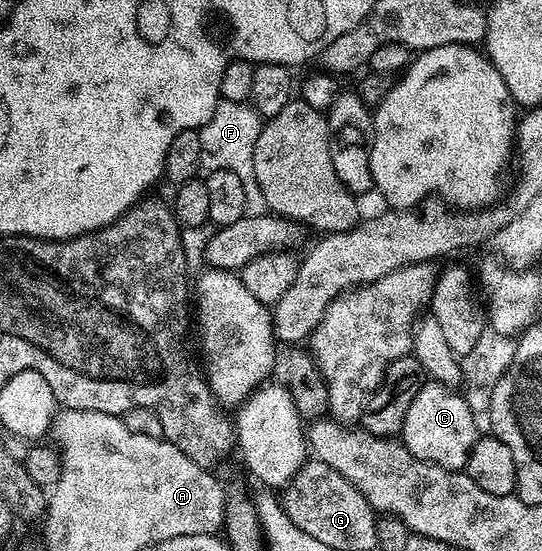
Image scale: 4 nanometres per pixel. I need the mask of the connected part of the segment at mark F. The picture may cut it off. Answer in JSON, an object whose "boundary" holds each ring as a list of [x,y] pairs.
{"boundary":[[[220,100],[207,124],[199,130],[201,139],[201,167],[206,172],[213,170],[233,171],[241,179],[245,190],[245,203],[254,206],[260,188],[253,175],[252,155],[255,153],[257,136],[262,129],[262,120],[250,104]]]}

